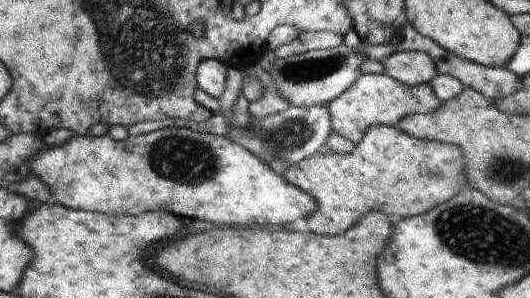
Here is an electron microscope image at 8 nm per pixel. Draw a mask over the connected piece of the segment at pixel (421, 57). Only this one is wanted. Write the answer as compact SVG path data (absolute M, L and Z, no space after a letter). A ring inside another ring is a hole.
M417 51L395 52L382 65L386 75L408 87L430 84L438 75L433 59Z

